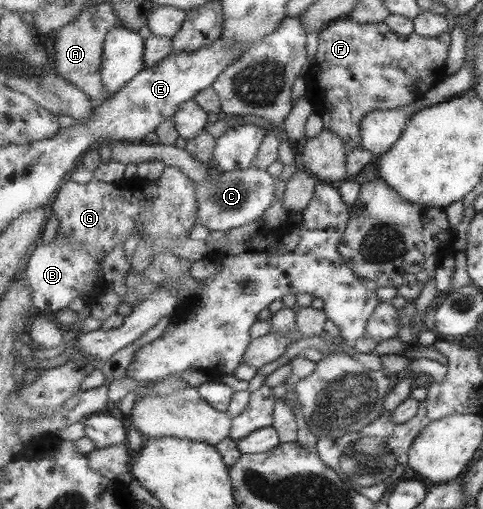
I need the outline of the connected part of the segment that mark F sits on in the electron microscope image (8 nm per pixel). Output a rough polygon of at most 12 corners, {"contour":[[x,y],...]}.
{"contour":[[386,22],[320,32],[305,96],[325,129],[362,146],[373,110],[443,82],[452,34]]}

